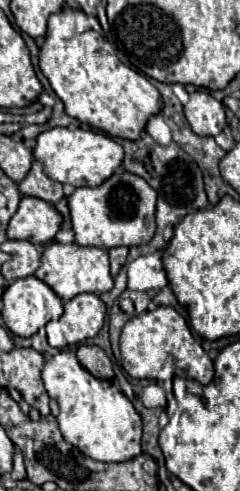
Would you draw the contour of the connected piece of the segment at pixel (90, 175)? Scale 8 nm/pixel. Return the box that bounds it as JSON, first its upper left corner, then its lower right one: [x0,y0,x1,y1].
[32,128,124,186]

